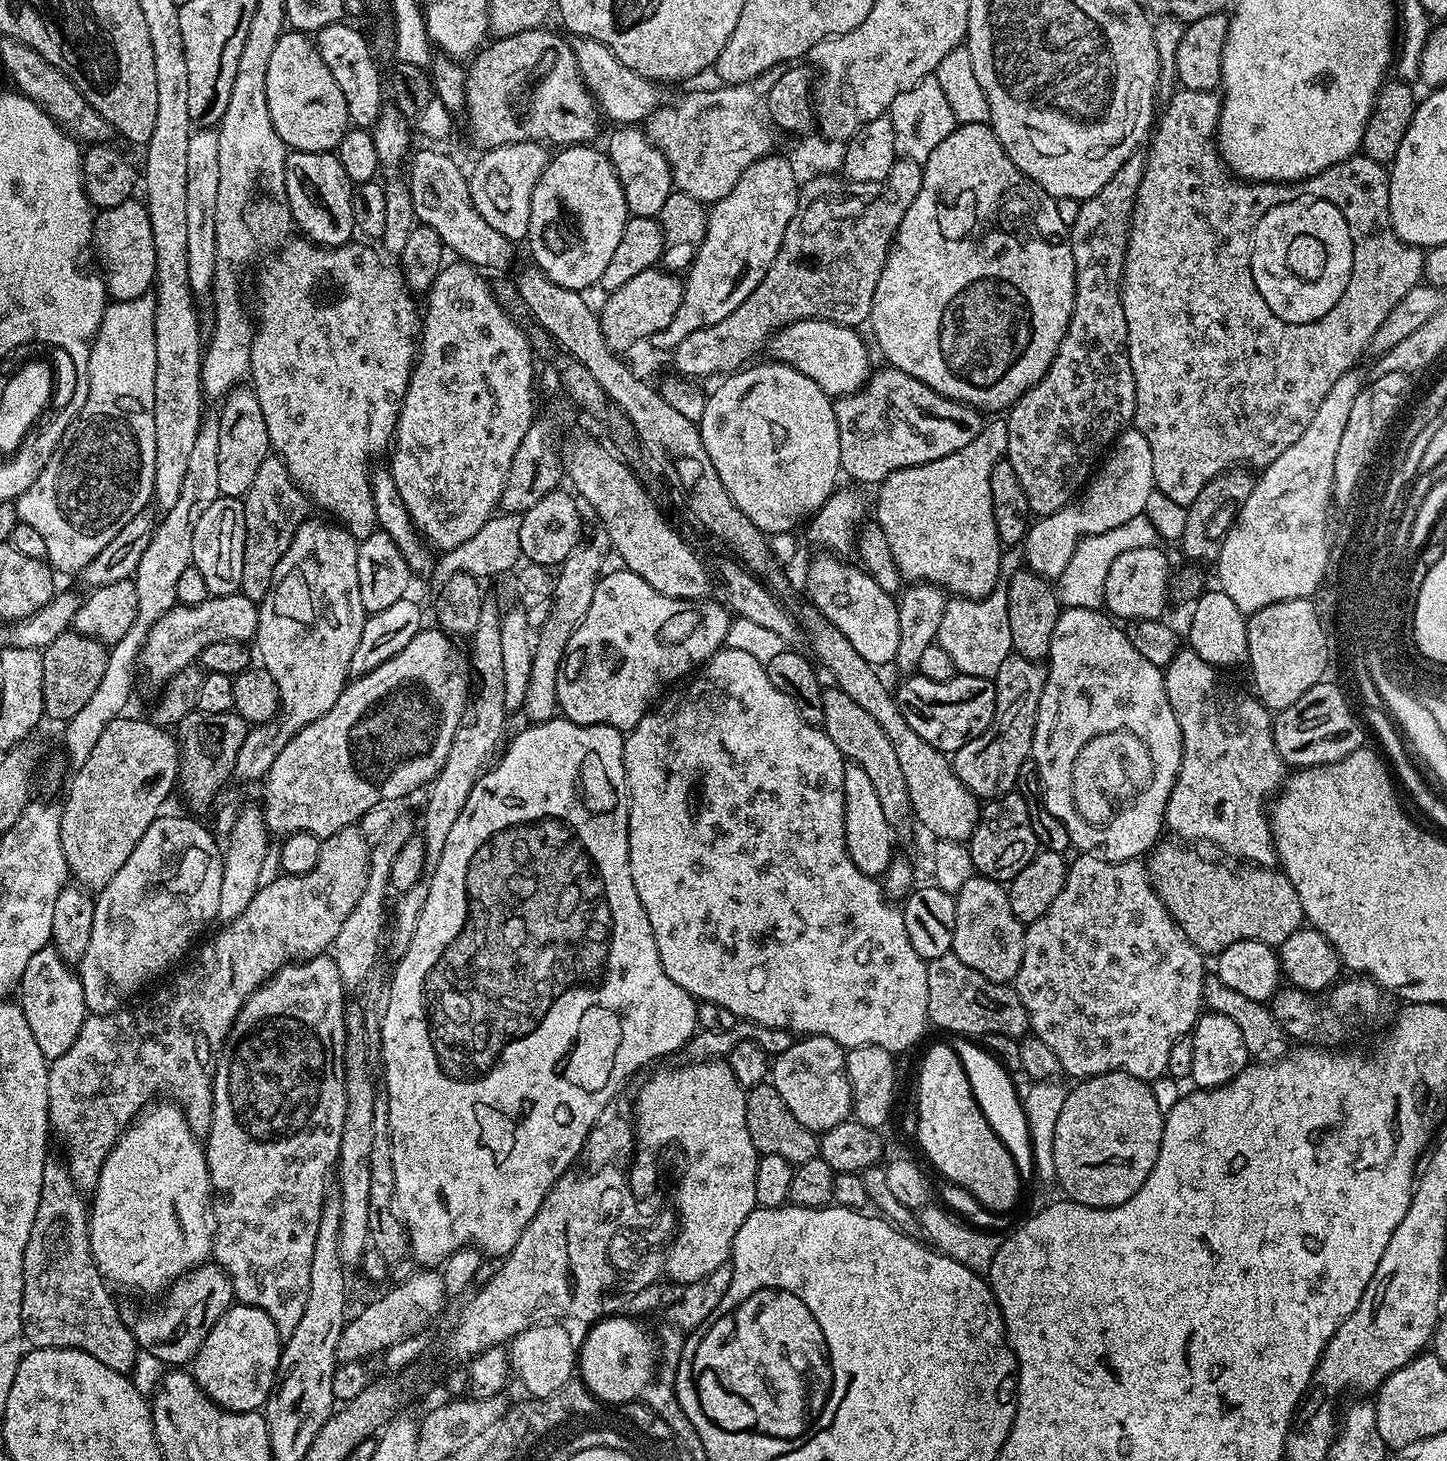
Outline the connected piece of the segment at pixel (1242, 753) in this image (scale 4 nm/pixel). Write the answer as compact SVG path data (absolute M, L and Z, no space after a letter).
M1194 651L1177 652L1168 667L1163 669L1163 674L1170 710L1174 710L1178 730L1182 730L1182 762L1164 811L1167 831L1172 831L1176 835L1173 837L1184 842L1205 840L1221 848L1226 855L1237 856L1240 862L1251 862L1256 866L1275 865L1277 859L1276 846L1272 841L1270 797L1281 791L1286 779L1286 765L1274 746L1273 713L1255 695L1247 696L1242 689L1227 684L1220 677L1223 676L1221 669L1204 662Z

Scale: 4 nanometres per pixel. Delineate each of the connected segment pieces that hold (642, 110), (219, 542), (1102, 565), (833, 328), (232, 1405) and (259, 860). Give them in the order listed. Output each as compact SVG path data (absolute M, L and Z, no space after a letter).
M579 34L571 37L572 49L576 51L578 70L582 74L584 84L596 99L596 106L605 117L608 116L620 126L636 126L645 118L652 115L662 103L660 92L653 81L639 76L634 70L630 70L612 53L602 42L592 39L590 36Z
M220 495L202 513L192 539L191 567L202 574L209 596L234 596L242 586L242 558L246 546L246 514L243 499Z
M1145 515L1131 518L1130 522L1125 522L1114 530L1084 537L1078 542L1070 562L1058 579L1058 599L1061 605L1064 608L1096 608L1098 602L1103 601L1106 574L1114 558L1118 558L1118 554L1126 554L1126 550L1155 548L1157 544L1158 537L1154 526Z
M796 320L769 336L766 352L773 361L789 364L806 374L828 397L849 396L862 388L870 375L868 348L856 332L859 331L855 327L835 324L832 320Z
M236 1302L226 1310L226 1314L222 1314L222 1318L218 1318L218 1322L214 1322L214 1330L210 1330L210 1334L206 1334L206 1342L202 1342L202 1350L198 1350L198 1354L192 1359L190 1371L192 1377L196 1380L196 1385L198 1385L219 1408L226 1408L229 1412L255 1412L263 1409L264 1405L268 1402L269 1396L272 1394L273 1387L277 1381L276 1372L280 1368L281 1351L282 1337L278 1334L278 1326L274 1326L274 1318L270 1318L270 1314L266 1314L266 1310L255 1308L249 1304Z
M259 807L244 808L236 816L232 829L228 832L228 841L223 841L224 873L222 874L222 890L218 897L218 917L227 922L238 918L246 906L250 906L250 898L260 889L264 872L264 863L268 860L268 840L270 833L265 826L264 813Z

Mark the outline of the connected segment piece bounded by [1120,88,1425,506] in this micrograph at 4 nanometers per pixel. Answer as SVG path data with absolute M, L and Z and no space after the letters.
M1180 88L1173 91L1167 97L1165 106L1159 113L1154 124L1154 131L1150 136L1152 149L1146 152L1146 170L1142 174L1142 186L1138 186L1138 198L1136 209L1132 211L1132 229L1128 232L1128 253L1124 259L1124 278L1120 286L1120 297L1122 298L1122 310L1126 314L1126 330L1128 331L1128 357L1130 358L1130 370L1134 374L1136 383L1136 415L1134 427L1142 432L1150 444L1153 454L1154 484L1155 491L1166 494L1170 502L1178 502L1189 505L1202 494L1202 488L1216 476L1221 476L1229 468L1247 465L1247 460L1253 464L1256 470L1268 467L1278 454L1290 450L1306 426L1310 426L1310 418L1322 406L1322 398L1330 391L1330 386L1342 378L1349 368L1357 367L1361 363L1360 355L1366 353L1372 347L1372 339L1378 331L1378 326L1386 322L1390 310L1398 306L1398 298L1406 295L1415 284L1421 283L1424 274L1425 253L1417 248L1415 244L1407 244L1402 238L1398 238L1396 228L1392 225L1390 214L1390 198L1388 197L1388 174L1389 169L1383 164L1374 162L1369 156L1357 154L1322 170L1317 176L1309 176L1303 181L1302 188L1305 193L1316 195L1333 203L1342 212L1346 222L1352 228L1353 236L1353 272L1349 285L1346 286L1342 298L1338 299L1337 305L1321 320L1310 322L1308 325L1288 325L1278 318L1273 310L1267 306L1261 294L1255 288L1254 278L1251 277L1251 244L1255 227L1259 219L1266 214L1268 208L1276 204L1286 203L1294 195L1293 185L1273 184L1271 182L1249 182L1231 175L1220 159L1216 147L1216 127L1220 121L1221 97L1216 92L1203 92L1202 90L1190 90Z

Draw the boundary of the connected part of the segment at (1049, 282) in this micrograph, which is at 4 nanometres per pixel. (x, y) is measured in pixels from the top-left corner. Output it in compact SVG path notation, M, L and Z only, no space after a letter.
M962 124L955 127L953 132L934 148L922 167L924 173L918 198L910 202L888 250L882 274L878 278L878 286L874 286L870 317L872 332L876 335L876 344L880 347L881 354L888 359L885 361L891 367L918 378L918 382L930 386L946 398L958 401L959 404L969 404L971 408L996 414L999 413L996 412L999 408L1011 408L1020 395L1043 378L1068 329L1076 293L1076 267L1070 243L1070 224L1066 216L1064 220L1060 213L1061 205L1054 197L1046 194L1046 190L1039 188L1029 176L1018 170L1018 166L1014 166L1014 162L1010 162L1006 150L1002 150L998 138L988 124Z

